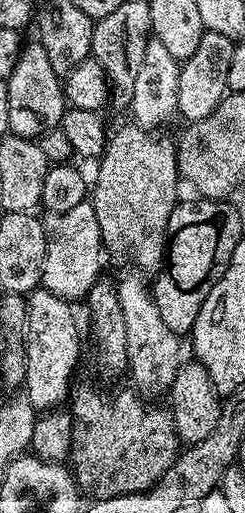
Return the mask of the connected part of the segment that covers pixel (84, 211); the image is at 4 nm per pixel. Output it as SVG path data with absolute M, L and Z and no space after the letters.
M87 200L76 204L76 208L71 208L68 212L47 213L44 225L46 255L42 269L42 286L67 300L85 299L92 284L96 284L96 280L103 273L104 247L100 236L100 224L96 224L93 201Z

